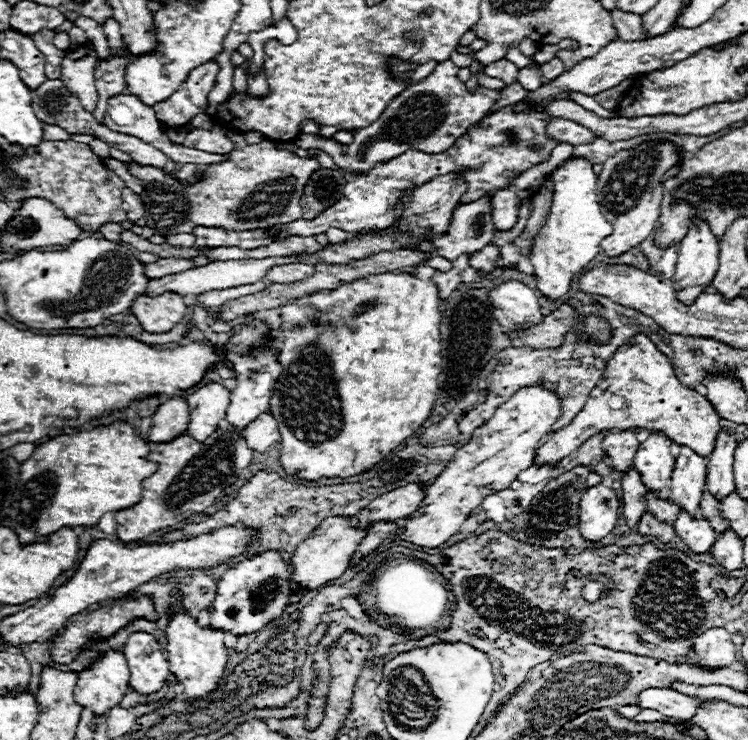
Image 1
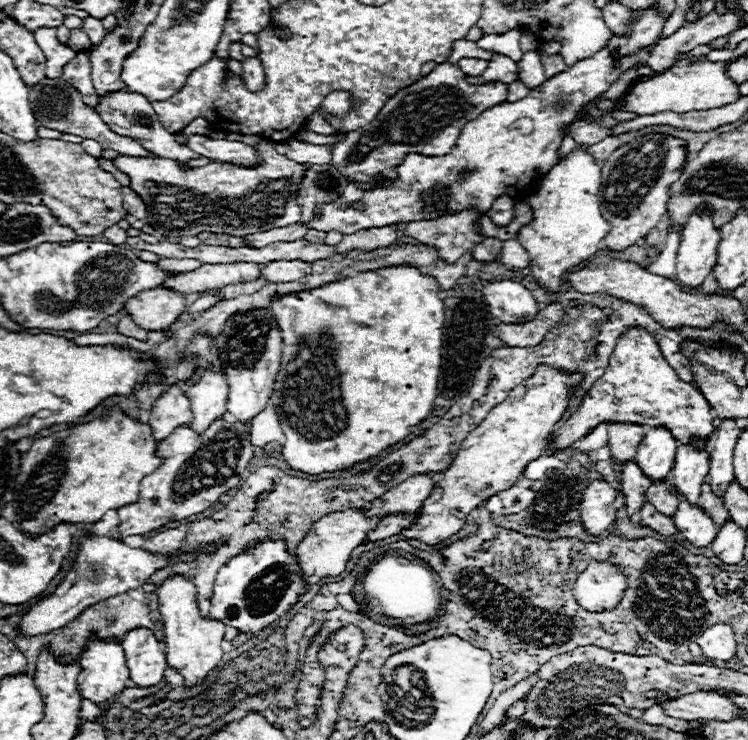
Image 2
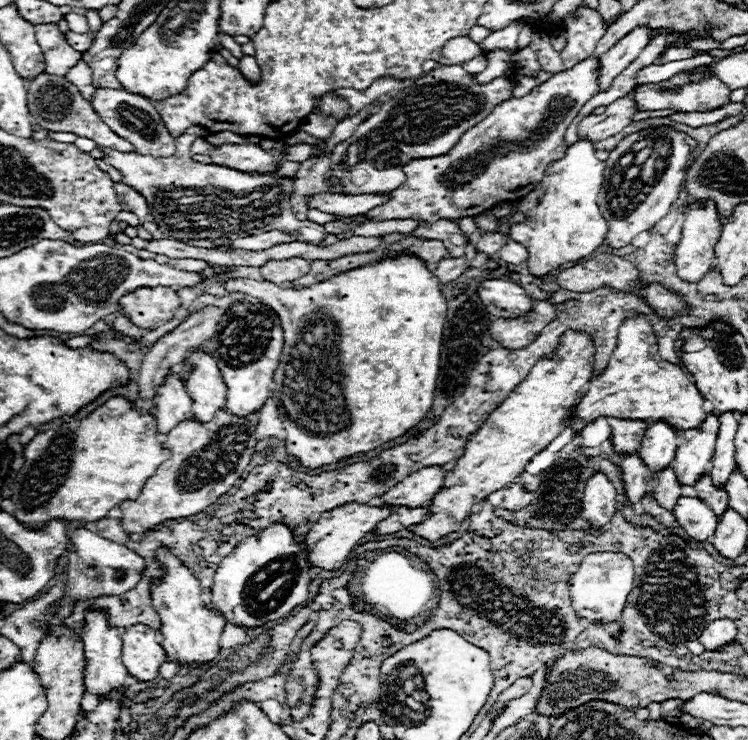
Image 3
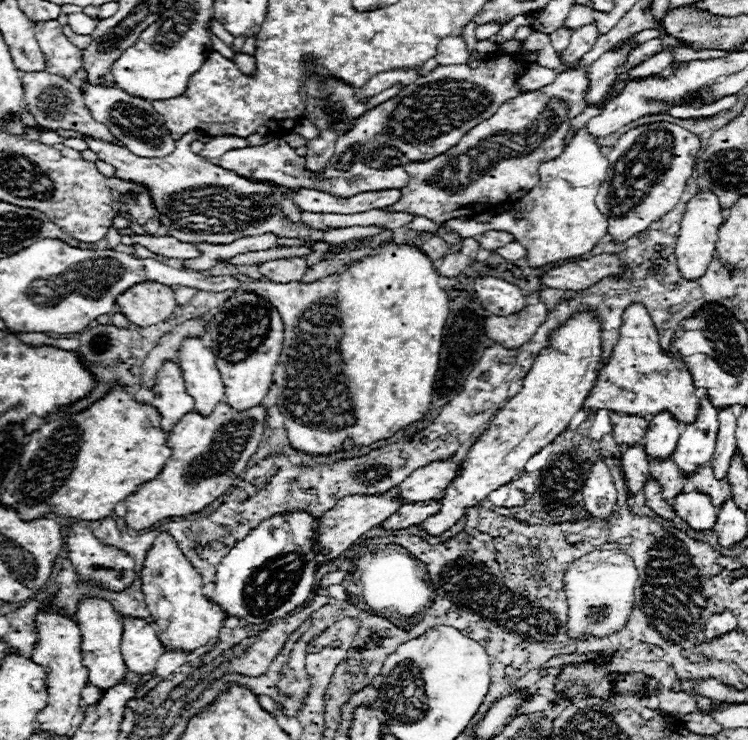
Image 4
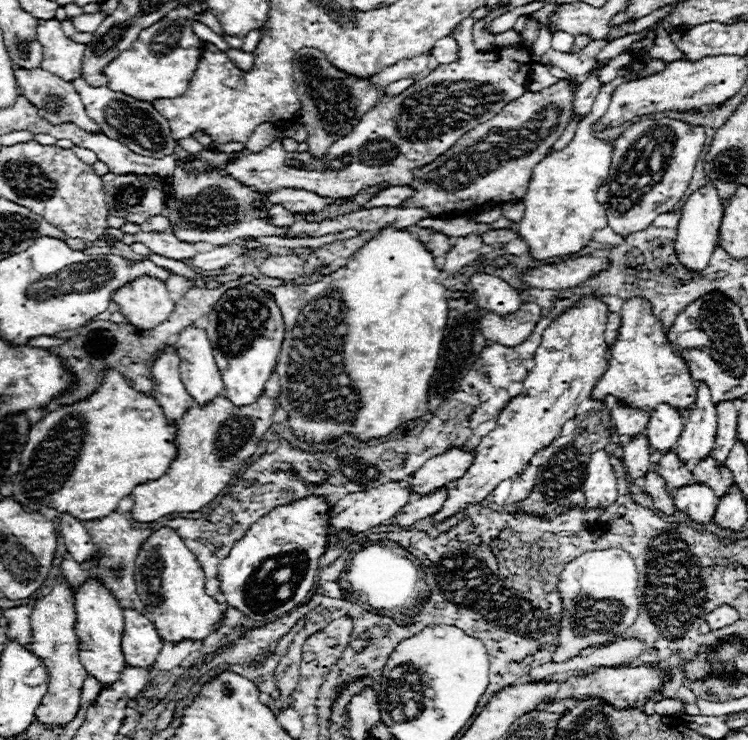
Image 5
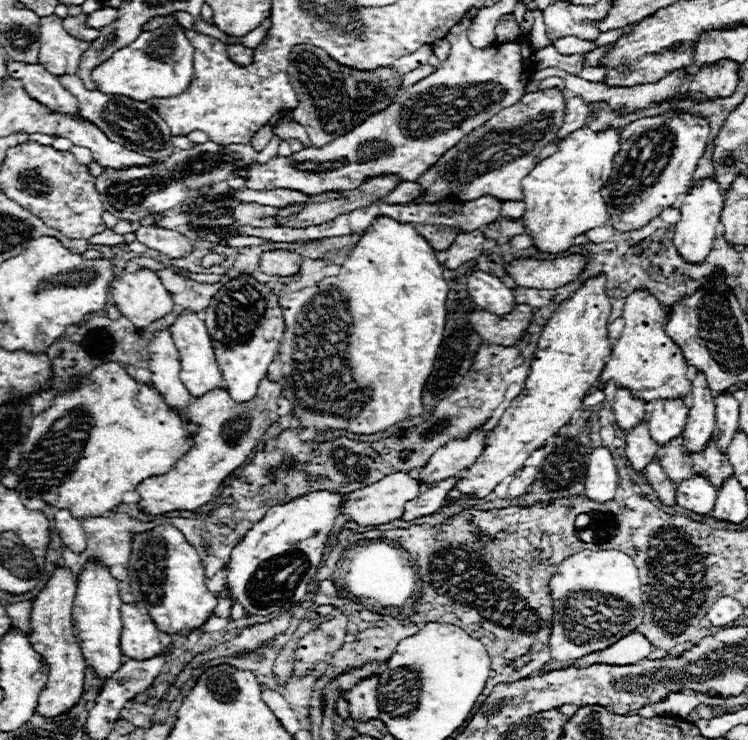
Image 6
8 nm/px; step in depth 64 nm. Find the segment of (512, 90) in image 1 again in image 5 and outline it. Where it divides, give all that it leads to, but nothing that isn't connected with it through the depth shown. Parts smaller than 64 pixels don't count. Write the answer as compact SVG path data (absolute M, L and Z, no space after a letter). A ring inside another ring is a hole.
M532 64L532 70L534 70L534 72L530 74L530 80L526 82L526 88L528 88L530 92L538 92L538 90L554 84L554 76L548 72L546 66L542 66L542 64Z

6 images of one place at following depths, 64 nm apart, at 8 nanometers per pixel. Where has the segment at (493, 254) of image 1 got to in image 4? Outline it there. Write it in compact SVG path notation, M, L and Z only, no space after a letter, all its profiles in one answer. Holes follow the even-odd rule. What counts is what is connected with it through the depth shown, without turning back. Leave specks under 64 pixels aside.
M490 230L490 232L485 232L482 237L478 240L481 248L490 250L498 250L502 246L506 246L508 242L512 242L512 234L508 232L500 232L500 230Z

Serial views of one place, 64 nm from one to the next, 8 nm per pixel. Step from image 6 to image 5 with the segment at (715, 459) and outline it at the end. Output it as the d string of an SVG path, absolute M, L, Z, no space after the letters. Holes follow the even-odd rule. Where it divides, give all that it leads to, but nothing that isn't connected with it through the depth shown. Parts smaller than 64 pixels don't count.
M708 456L706 460L694 464L692 466L692 476L694 476L694 482L706 484L708 488L712 488L716 498L722 498L728 492L730 484L732 484L730 470L726 466L718 468L712 456Z

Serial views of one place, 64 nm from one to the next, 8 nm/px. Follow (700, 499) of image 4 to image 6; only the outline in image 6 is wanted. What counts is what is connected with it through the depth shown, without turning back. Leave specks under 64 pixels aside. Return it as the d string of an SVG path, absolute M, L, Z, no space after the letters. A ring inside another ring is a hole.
M694 474L676 486L676 504L698 516L706 516L714 508L716 494L716 488L704 476Z

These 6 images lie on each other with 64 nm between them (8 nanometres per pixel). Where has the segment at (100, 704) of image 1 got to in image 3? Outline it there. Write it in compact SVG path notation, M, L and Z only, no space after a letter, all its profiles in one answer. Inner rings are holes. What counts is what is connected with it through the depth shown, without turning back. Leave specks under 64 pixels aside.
M90 610L86 614L86 624L82 630L82 644L84 644L84 662L86 662L86 676L84 676L84 684L86 684L86 692L94 694L94 696L108 696L110 692L118 690L124 686L124 680L128 676L128 670L122 662L122 640L120 640L120 630L118 628L110 628L106 624L106 616Z

